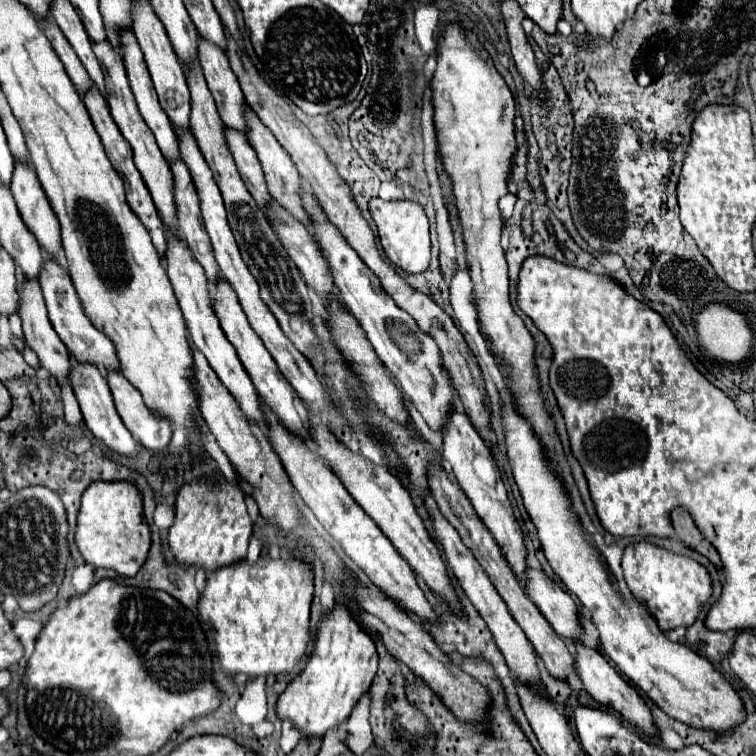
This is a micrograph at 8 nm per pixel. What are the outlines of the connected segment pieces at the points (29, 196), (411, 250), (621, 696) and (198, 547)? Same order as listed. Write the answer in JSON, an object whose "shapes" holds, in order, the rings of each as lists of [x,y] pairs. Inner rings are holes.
{"shapes":[[[[17,161],[13,179],[11,179],[11,193],[17,201],[19,213],[29,227],[29,231],[37,237],[41,249],[51,257],[57,257],[61,251],[61,231],[59,219],[55,217],[35,171],[27,161]]],[[[379,197],[369,201],[369,213],[377,225],[379,241],[387,259],[407,273],[423,273],[429,267],[429,221],[419,203],[413,201],[383,201]]],[[[583,643],[573,645],[573,647],[575,647],[575,651],[577,651],[577,653],[575,653],[575,671],[577,671],[577,675],[579,675],[581,683],[583,683],[583,689],[585,689],[595,701],[599,701],[599,703],[605,705],[605,707],[611,707],[611,709],[617,711],[625,721],[629,721],[631,725],[639,727],[645,735],[655,737],[655,735],[657,735],[657,725],[655,725],[655,721],[653,721],[653,717],[651,717],[651,711],[649,711],[647,703],[643,701],[643,697],[607,663],[607,659],[605,659],[601,653],[589,649],[589,647],[583,645]]],[[[201,477],[199,481],[185,483],[177,491],[175,509],[177,515],[173,527],[169,529],[169,545],[181,565],[195,565],[205,571],[215,571],[247,555],[253,521],[247,513],[243,491],[231,481],[223,477]]]]}

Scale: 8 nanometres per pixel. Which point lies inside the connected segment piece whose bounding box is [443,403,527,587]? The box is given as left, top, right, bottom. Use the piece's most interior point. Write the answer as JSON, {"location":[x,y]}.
{"location":[476,471]}

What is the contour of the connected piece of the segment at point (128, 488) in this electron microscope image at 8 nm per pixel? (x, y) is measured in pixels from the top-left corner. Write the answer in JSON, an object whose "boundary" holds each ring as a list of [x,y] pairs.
{"boundary":[[[131,481],[89,485],[81,499],[75,541],[89,565],[113,569],[125,577],[135,577],[151,547],[151,529],[143,517],[143,495],[137,485]]]}

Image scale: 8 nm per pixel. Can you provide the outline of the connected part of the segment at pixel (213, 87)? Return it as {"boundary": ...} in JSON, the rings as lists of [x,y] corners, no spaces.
{"boundary":[[[199,37],[199,63],[203,67],[207,87],[217,103],[221,121],[227,127],[245,131],[245,97],[235,73],[229,67],[225,51],[219,49],[219,45]]]}

